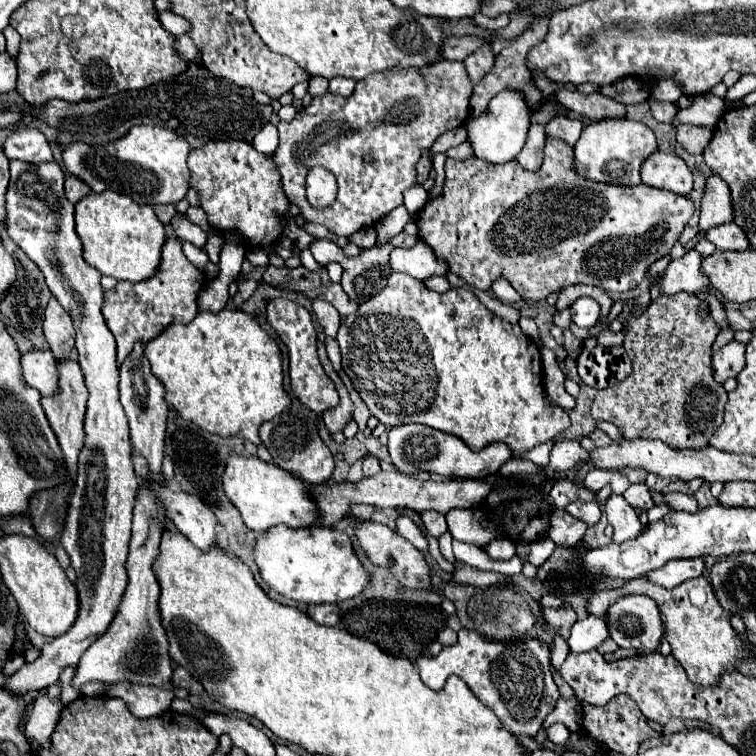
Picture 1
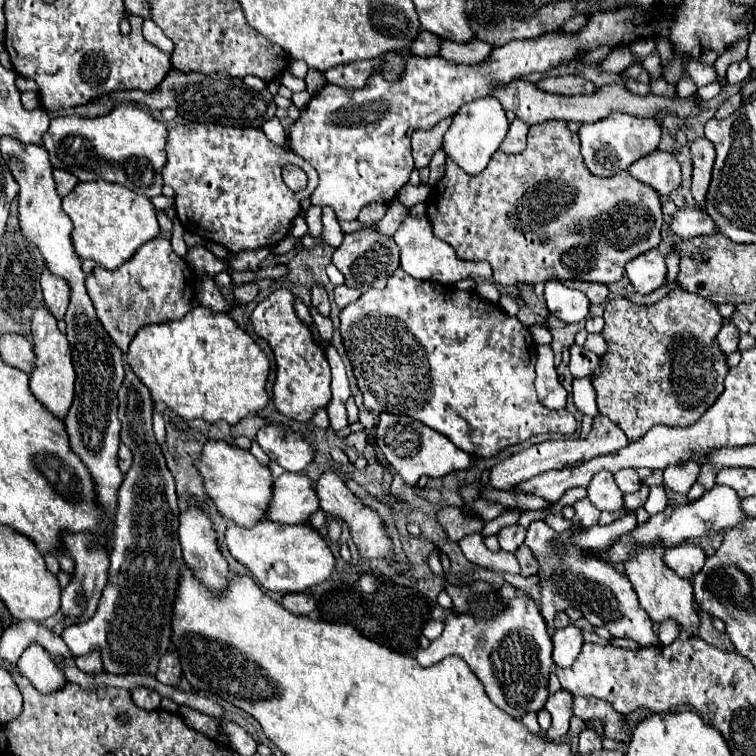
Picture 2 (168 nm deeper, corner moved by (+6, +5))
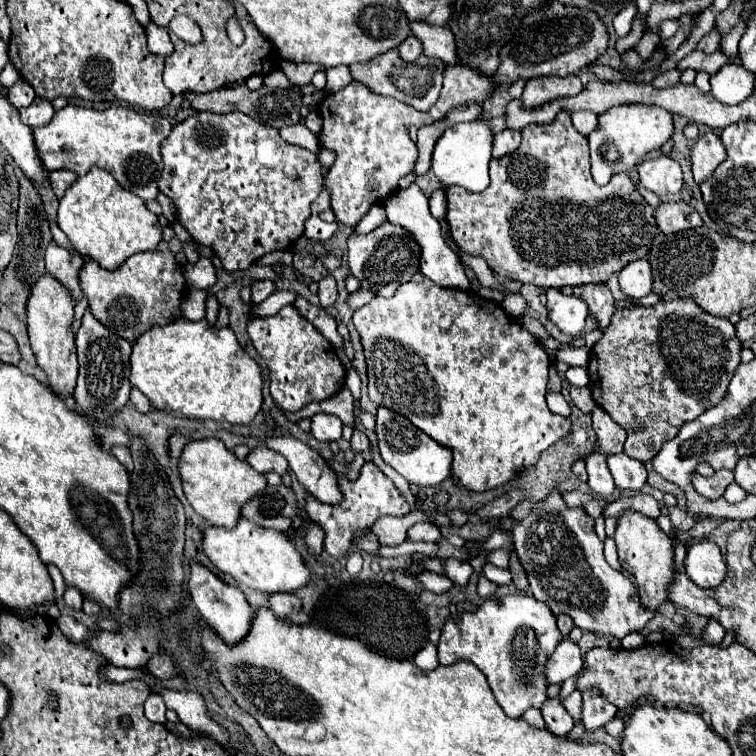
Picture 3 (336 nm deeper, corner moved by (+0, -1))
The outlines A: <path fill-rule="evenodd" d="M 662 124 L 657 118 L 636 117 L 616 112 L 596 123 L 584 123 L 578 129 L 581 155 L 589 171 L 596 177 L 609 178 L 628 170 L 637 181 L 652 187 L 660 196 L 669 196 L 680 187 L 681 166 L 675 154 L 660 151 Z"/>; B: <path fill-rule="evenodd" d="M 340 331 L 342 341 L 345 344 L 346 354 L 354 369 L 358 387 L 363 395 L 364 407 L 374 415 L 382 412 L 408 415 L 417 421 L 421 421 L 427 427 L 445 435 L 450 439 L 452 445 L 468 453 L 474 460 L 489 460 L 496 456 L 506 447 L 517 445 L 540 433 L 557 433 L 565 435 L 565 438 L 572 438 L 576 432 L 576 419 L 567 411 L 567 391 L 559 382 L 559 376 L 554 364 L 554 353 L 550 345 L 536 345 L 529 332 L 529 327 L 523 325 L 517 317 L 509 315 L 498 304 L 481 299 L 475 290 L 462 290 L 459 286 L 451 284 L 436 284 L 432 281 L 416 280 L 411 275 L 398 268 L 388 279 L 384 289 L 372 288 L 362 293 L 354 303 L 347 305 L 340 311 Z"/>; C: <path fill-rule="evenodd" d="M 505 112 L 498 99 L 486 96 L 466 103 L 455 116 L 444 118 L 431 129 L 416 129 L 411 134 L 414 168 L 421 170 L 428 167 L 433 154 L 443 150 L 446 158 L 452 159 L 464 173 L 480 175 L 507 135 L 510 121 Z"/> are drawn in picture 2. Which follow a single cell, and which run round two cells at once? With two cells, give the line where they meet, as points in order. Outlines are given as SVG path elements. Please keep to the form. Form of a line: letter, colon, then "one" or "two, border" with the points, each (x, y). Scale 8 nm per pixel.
A: two, border (657, 147), (655, 150), (636, 159), (628, 169)
B: two, border (537, 346), (533, 381), (537, 398), (548, 408), (564, 409)
C: two, border (452, 116), (450, 124), (442, 135), (440, 149)

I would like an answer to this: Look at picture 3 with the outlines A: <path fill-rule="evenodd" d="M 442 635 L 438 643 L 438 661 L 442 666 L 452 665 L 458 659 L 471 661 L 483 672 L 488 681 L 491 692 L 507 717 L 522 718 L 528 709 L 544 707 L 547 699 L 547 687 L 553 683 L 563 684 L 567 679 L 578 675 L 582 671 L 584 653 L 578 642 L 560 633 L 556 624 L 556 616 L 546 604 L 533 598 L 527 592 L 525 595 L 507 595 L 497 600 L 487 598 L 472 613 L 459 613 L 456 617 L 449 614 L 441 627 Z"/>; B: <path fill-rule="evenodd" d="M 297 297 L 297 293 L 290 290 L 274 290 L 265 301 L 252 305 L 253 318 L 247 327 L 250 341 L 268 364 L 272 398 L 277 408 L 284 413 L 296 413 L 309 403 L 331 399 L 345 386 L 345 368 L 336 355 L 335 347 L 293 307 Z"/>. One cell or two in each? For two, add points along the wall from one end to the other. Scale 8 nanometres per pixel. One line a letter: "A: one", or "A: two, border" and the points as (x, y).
A: two, border (564, 637), (549, 655), (544, 666), (544, 674), (549, 684)
B: two, border (291, 304), (285, 304), (275, 314), (270, 316), (253, 317)

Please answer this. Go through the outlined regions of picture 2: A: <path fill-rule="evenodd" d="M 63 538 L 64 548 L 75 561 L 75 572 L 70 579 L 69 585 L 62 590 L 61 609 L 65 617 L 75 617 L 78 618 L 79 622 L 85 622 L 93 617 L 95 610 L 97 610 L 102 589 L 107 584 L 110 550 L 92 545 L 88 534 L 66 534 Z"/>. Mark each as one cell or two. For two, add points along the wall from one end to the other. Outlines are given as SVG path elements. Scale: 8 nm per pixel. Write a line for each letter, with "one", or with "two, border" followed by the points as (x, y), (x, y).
A: one

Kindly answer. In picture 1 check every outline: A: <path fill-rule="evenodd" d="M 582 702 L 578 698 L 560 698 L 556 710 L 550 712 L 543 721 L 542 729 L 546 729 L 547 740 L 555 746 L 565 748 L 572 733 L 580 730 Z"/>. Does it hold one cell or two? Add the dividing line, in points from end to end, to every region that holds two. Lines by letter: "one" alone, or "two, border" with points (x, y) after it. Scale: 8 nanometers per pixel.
A: two, border (545, 728), (551, 723), (559, 721), (572, 732)

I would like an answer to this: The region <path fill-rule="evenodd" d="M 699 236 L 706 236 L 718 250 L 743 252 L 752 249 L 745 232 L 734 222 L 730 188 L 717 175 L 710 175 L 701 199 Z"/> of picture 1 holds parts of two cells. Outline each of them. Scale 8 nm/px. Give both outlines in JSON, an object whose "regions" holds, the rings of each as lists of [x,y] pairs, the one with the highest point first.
{"regions":[[[[710,175],[701,199],[699,219],[699,236],[715,226],[734,221],[734,208],[730,188],[717,175]]],[[[734,221],[713,227],[705,236],[718,250],[743,252],[752,249],[749,238]]]]}

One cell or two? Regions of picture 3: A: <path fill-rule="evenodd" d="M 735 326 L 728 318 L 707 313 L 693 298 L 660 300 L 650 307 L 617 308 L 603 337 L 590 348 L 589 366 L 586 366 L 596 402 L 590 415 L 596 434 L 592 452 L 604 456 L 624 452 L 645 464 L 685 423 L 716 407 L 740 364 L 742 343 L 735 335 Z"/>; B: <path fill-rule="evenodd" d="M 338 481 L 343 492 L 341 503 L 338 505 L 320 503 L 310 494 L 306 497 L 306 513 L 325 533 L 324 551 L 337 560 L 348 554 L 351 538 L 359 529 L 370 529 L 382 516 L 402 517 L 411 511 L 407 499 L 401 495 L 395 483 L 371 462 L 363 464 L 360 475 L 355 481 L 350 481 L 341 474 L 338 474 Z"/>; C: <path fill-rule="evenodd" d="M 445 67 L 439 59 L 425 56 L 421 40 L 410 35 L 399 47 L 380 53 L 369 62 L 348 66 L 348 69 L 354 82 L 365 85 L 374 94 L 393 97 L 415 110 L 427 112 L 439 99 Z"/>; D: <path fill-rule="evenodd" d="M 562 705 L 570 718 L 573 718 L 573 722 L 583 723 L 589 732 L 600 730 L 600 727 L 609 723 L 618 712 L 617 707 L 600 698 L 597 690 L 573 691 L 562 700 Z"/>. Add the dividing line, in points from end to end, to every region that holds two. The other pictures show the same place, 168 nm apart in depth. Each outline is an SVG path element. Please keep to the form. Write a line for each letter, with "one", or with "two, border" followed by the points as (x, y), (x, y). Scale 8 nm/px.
A: two, border (596, 406), (600, 406), (625, 432), (624, 451)
B: one
C: two, border (396, 48), (399, 55), (408, 62), (412, 62), (423, 54)
D: two, border (582, 692), (582, 707), (582, 722)

